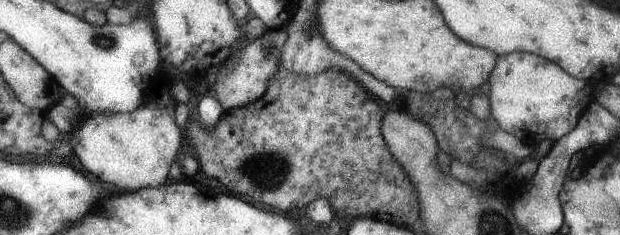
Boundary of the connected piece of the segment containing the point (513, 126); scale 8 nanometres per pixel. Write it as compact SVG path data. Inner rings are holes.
M532 53L500 55L500 63L495 63L495 69L491 71L487 80L489 83L489 114L492 115L498 127L528 145L544 145L544 147L548 147L546 141L556 141L558 137L566 135L576 125L576 122L582 117L584 109L589 106L590 91L592 91L592 87L586 81L566 75L554 63L550 63L538 55L532 55Z

